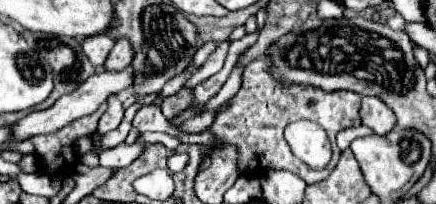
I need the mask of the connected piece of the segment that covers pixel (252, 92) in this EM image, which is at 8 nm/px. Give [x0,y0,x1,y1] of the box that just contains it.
[209,57,361,183]

